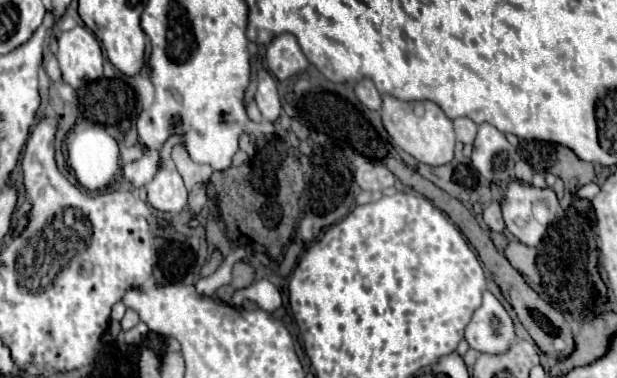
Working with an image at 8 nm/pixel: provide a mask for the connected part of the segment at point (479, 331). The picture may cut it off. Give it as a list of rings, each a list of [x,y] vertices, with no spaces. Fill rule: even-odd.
[[[490,291],[482,293],[482,305],[466,327],[466,341],[480,353],[504,353],[516,341],[510,315]]]

